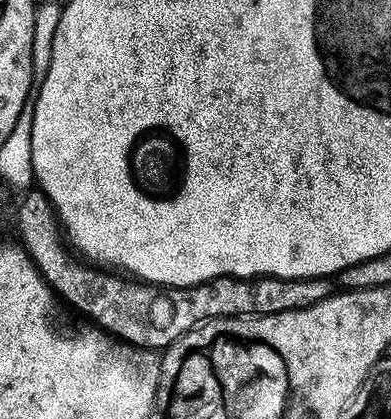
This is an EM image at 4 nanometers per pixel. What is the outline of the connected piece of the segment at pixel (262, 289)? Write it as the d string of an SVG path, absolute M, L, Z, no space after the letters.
M37 188L30 189L25 196L17 210L17 234L21 237L20 245L45 279L46 287L74 306L83 317L90 318L94 327L100 328L114 339L126 338L130 342L126 343L133 348L161 352L166 346L179 340L179 336L188 334L194 326L210 322L212 318L239 318L242 314L274 314L298 310L329 297L331 293L328 277L264 276L213 278L209 282L200 282L198 286L183 286L159 292L158 287L148 282L126 280L120 273L106 272L88 261L72 262L69 259L70 251L61 247L63 227L48 196Z

